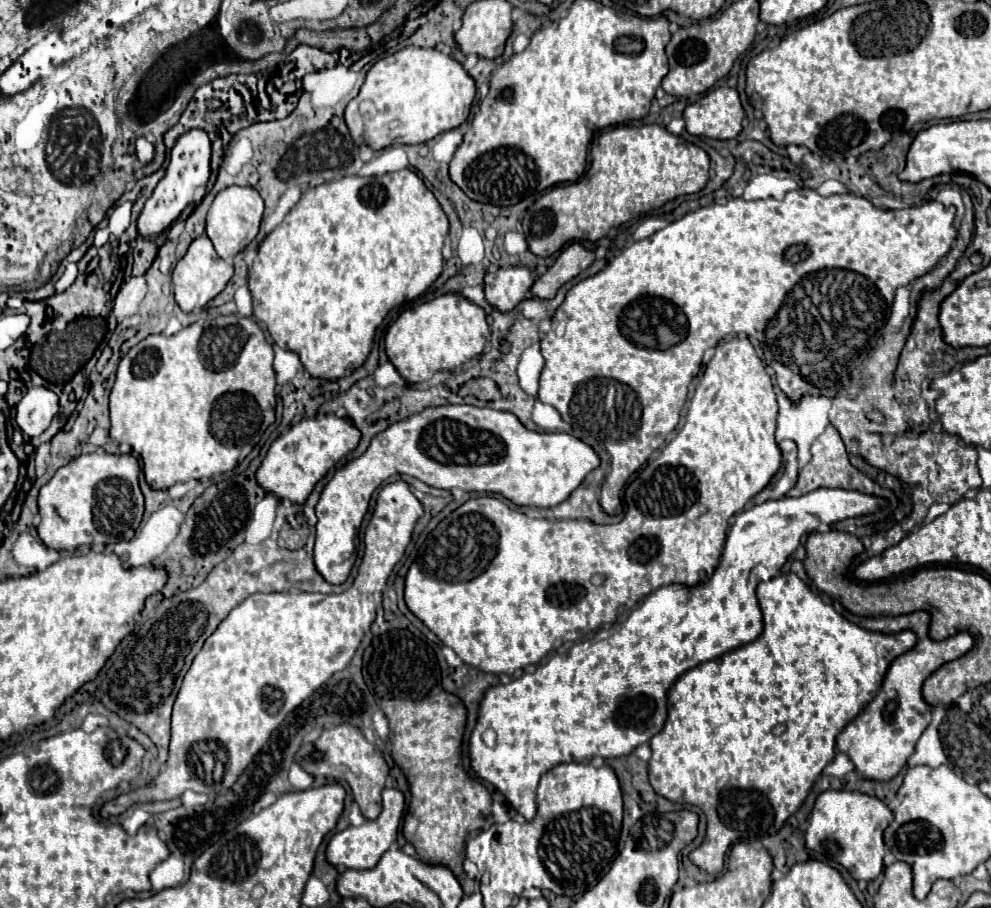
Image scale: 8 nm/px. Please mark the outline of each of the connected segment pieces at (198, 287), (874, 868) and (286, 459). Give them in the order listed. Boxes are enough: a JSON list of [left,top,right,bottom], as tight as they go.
[[172,233,234,313],[806,791,892,881],[256,413,360,503]]

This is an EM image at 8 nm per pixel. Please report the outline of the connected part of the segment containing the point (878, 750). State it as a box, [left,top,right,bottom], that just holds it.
[836,611,974,781]

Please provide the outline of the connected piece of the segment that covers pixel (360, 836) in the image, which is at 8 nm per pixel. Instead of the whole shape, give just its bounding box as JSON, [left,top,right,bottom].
[326,789,404,869]

